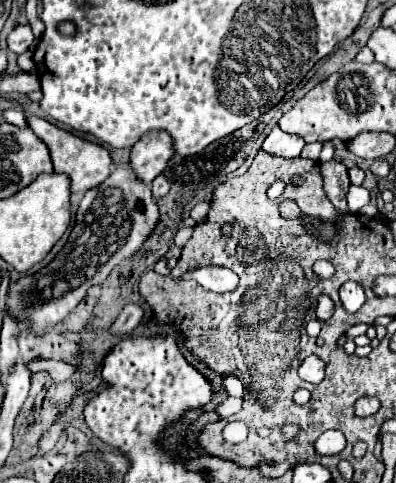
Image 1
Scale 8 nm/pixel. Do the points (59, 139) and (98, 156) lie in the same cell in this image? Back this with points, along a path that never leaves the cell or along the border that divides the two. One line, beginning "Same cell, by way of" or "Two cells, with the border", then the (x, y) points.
Same cell, by way of (79, 144)

